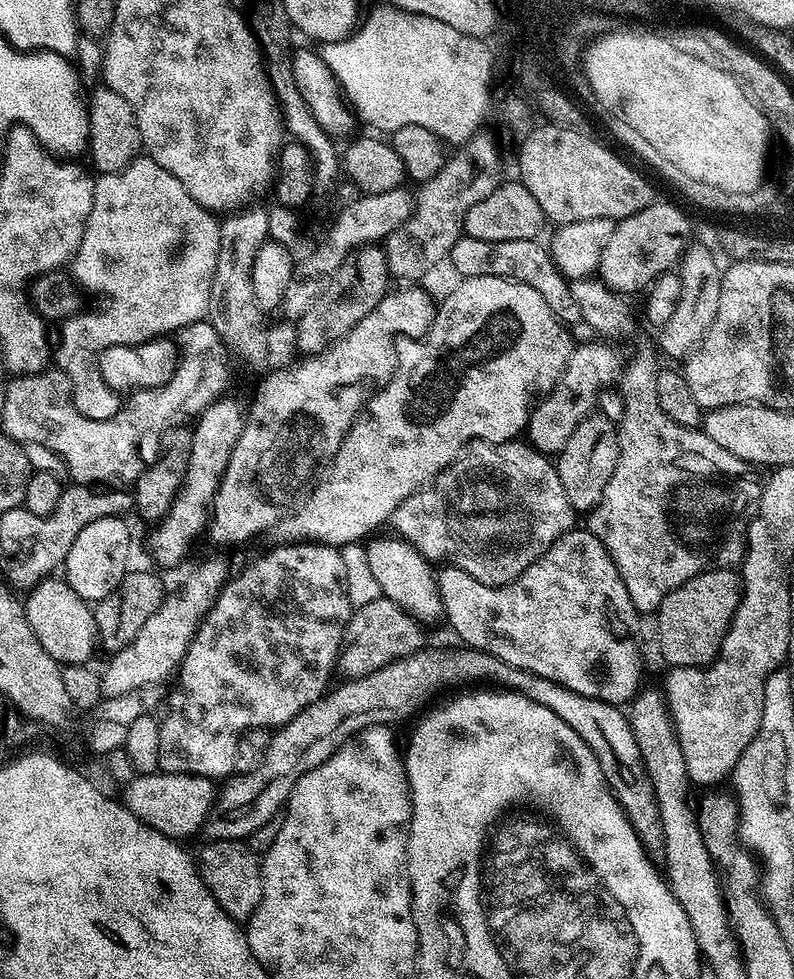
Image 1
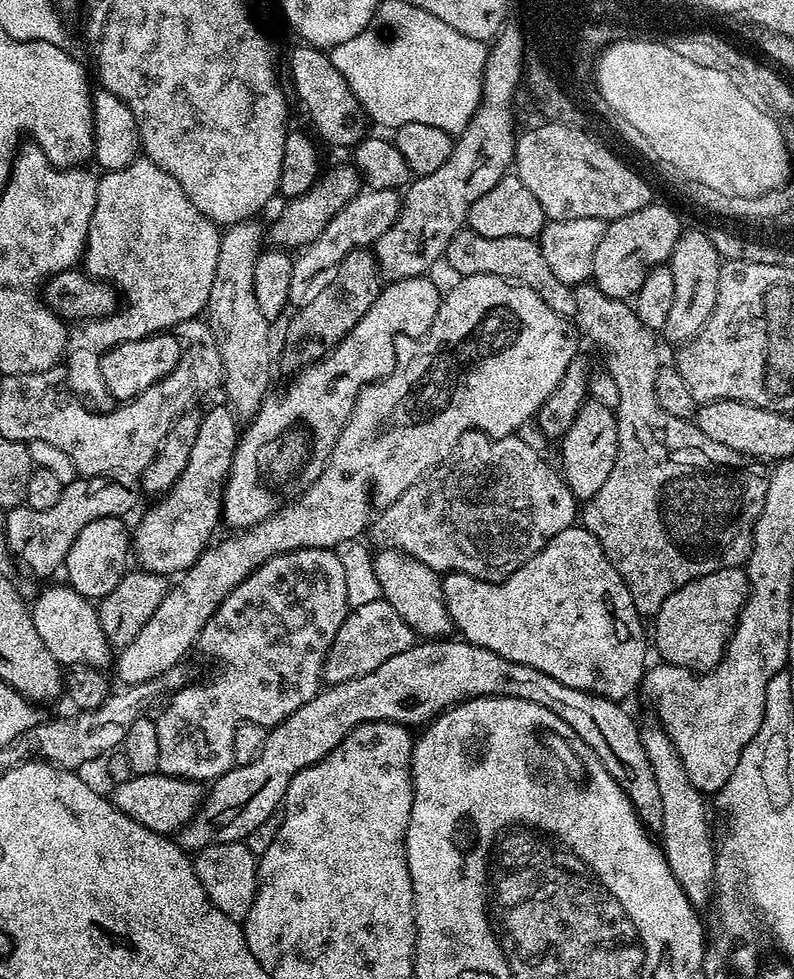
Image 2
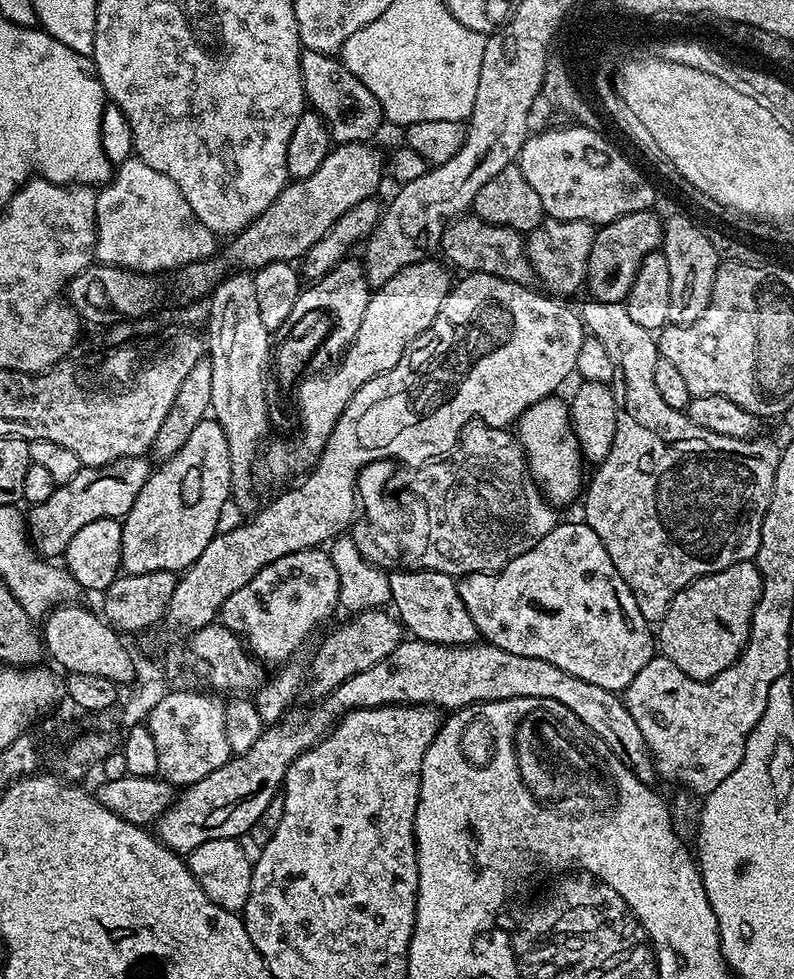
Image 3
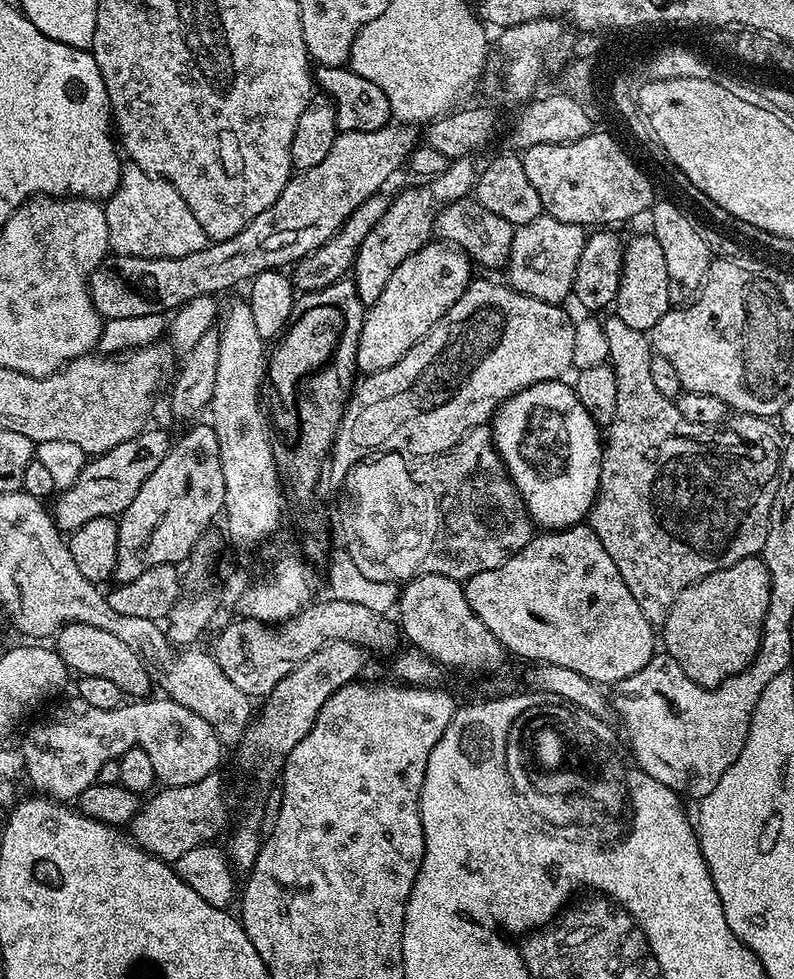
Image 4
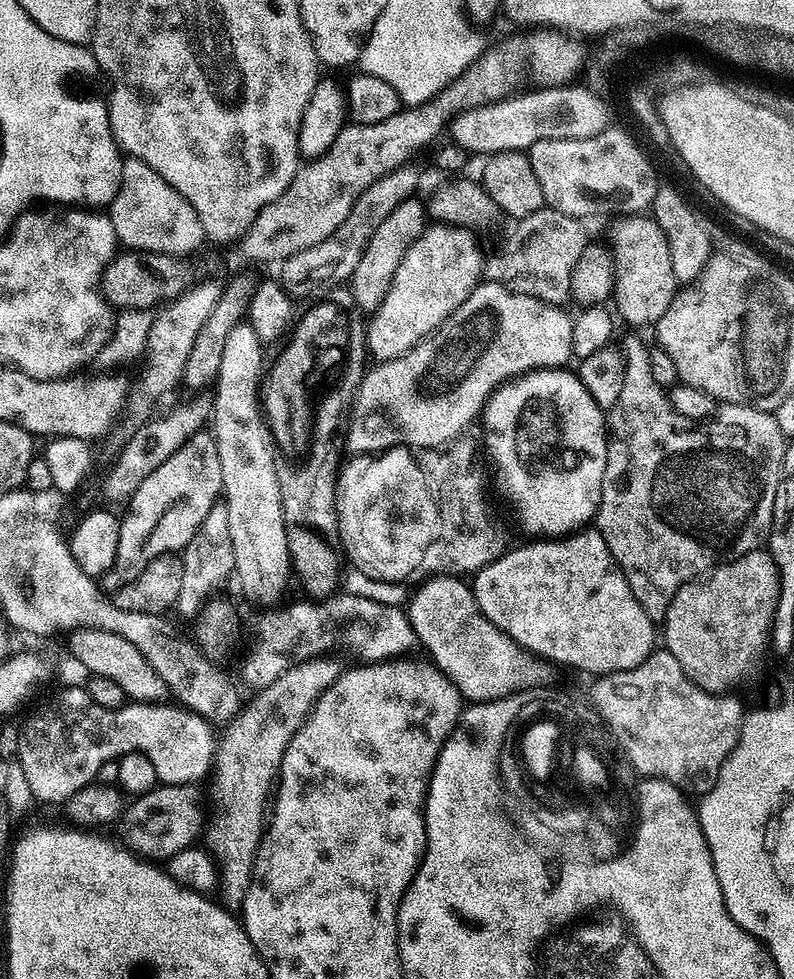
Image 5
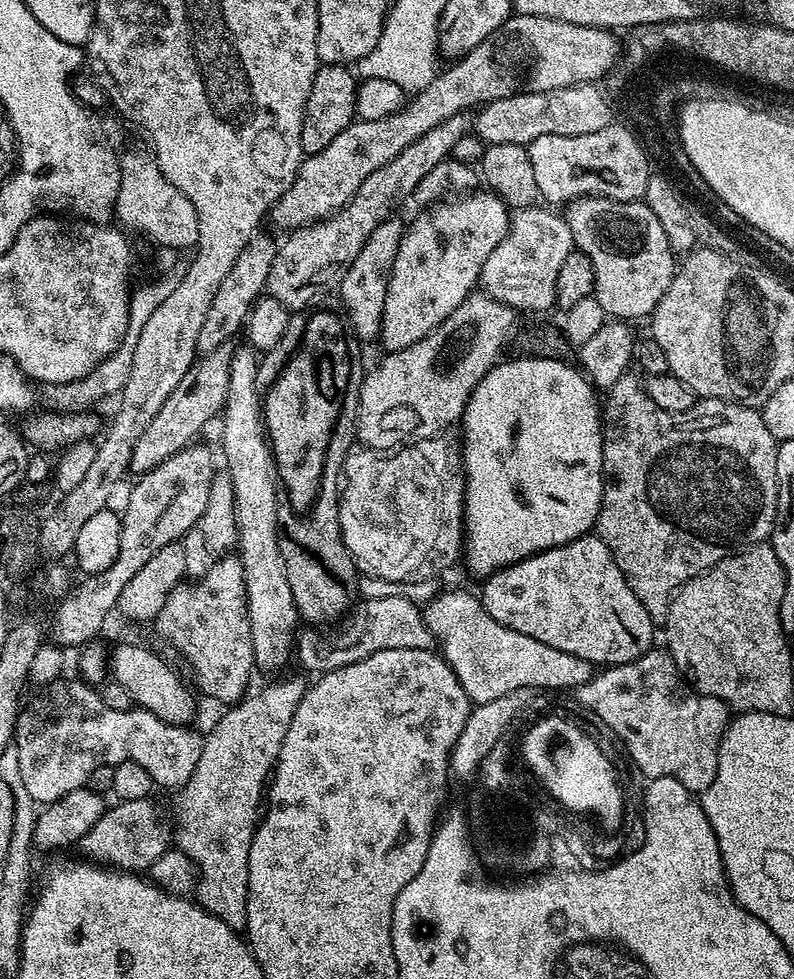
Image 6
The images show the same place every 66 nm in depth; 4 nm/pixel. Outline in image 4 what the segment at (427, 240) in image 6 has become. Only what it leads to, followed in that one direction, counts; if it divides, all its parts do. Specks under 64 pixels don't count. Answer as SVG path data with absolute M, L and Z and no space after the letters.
M429 242L410 254L406 262L390 274L390 282L386 282L382 294L378 294L378 302L365 311L358 342L357 369L371 374L394 366L394 362L402 359L444 317L446 310L462 298L473 279L472 270L474 264L467 253L451 243Z

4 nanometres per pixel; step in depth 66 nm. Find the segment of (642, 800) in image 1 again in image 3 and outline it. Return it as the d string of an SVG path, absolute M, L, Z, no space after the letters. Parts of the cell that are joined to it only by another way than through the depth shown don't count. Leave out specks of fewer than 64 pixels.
M404 638L394 651L386 654L382 662L370 666L362 674L354 674L342 686L338 686L329 696L317 699L316 704L304 720L292 722L277 722L265 727L264 733L246 750L244 756L232 756L225 764L218 766L214 774L206 774L198 782L187 785L184 792L173 799L172 805L156 819L154 835L171 850L187 854L198 850L202 842L210 842L214 838L244 838L249 835L254 822L265 813L270 800L281 791L284 775L288 767L308 748L313 748L323 736L328 735L330 729L340 717L356 708L387 708L389 706L431 706L437 710L455 710L469 708L472 704L485 704L498 702L510 698L526 698L533 702L551 702L559 706L565 713L571 714L575 719L581 720L586 727L608 747L613 756L624 761L632 769L635 779L640 782L652 782L657 779L656 765L652 762L652 754L644 744L642 730L638 730L638 722L634 722L630 710L624 705L623 699L610 690L602 690L602 686L594 686L590 682L582 682L582 678L574 678L566 674L566 670L558 670L558 666L550 666L550 662L542 662L542 658L526 658L522 654L510 654L498 646L487 642L473 642L471 644L431 644L425 640Z

